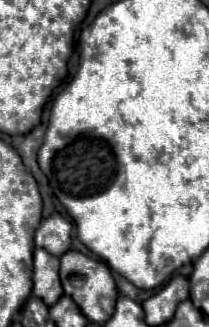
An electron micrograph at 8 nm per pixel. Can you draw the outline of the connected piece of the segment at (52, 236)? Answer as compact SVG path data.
M52 214L38 226L36 246L46 248L52 256L60 258L64 252L70 250L70 234L72 234L72 224L60 214Z

